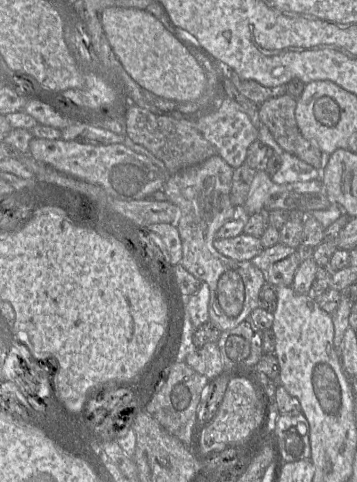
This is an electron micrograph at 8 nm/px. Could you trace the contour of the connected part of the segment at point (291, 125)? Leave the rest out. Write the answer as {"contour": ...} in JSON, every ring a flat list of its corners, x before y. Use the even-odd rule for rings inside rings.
{"contour":[[289,94,270,98,259,105,260,120,283,150,323,170,329,155,301,134,295,116,296,103]]}

